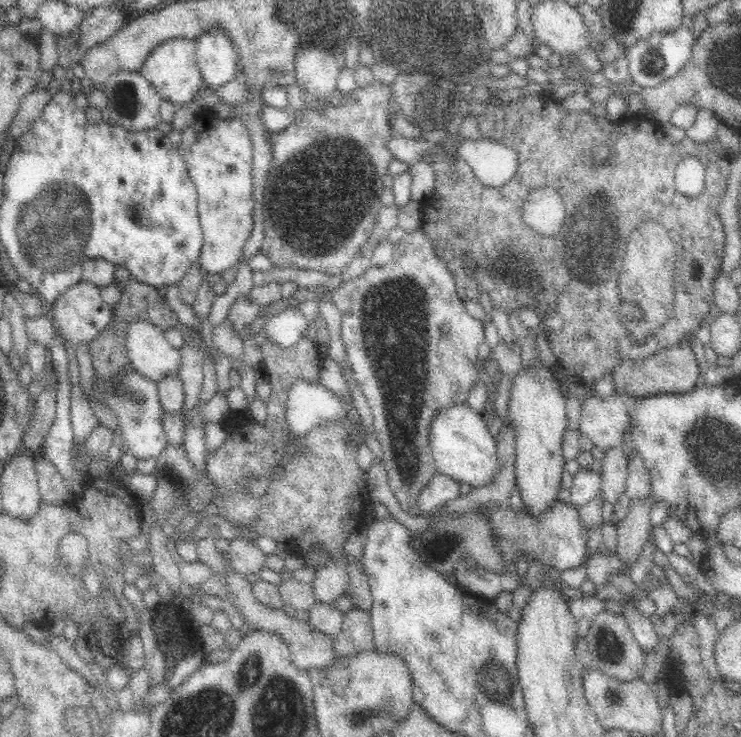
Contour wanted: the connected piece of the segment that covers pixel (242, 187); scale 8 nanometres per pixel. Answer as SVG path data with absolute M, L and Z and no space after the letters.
M207 107L196 114L195 122L194 126L180 131L181 142L176 147L187 164L198 195L203 244L197 266L203 274L216 278L228 269L236 269L255 230L254 147L247 128L234 116L221 118Z

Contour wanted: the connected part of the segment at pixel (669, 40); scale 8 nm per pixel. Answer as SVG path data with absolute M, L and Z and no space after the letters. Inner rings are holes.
M680 26L673 32L651 33L647 40L638 41L634 43L634 46L626 48L624 55L630 67L632 82L639 84L643 89L656 88L658 84L662 84L665 80L676 76L688 64L696 40L692 29Z

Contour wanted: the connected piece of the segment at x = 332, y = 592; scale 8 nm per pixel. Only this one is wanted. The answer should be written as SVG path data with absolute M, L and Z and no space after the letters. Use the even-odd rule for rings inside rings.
M345 558L327 562L315 574L311 587L318 604L332 605L334 600L344 594L347 585Z

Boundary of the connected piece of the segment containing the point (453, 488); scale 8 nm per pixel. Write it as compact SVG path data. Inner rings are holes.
M436 473L419 496L418 514L434 512L440 508L444 502L449 502L461 493L460 481L444 474Z

